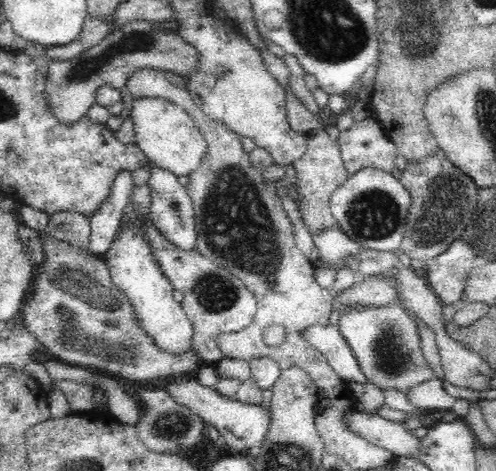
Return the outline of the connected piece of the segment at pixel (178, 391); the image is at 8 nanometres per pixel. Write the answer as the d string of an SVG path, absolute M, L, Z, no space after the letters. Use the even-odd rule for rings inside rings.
M186 378L174 380L172 384L168 384L166 392L172 394L176 404L186 406L204 424L214 426L220 434L220 444L226 444L228 448L232 448L236 452L242 452L242 450L248 450L248 448L260 448L266 434L268 434L270 424L274 422L272 406L250 406L250 404L238 402L236 398L224 398L214 388L200 386L198 380L186 380Z

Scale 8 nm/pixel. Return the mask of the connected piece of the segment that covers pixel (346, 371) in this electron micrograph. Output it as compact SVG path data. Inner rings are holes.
M330 324L310 326L304 330L304 340L308 346L318 350L318 354L322 354L326 364L334 370L334 374L340 376L340 380L366 384L366 378L362 376L352 350L340 336L340 328L334 328Z

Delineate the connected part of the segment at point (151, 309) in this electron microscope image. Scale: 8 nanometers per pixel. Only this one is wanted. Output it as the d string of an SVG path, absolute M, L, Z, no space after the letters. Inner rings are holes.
M138 214L136 218L124 222L118 234L114 236L110 250L104 254L104 260L110 266L114 284L122 288L124 294L130 298L130 304L134 306L134 314L138 316L138 322L142 322L142 330L156 340L158 348L170 354L180 354L190 346L194 346L192 322L186 316L184 306L174 300L176 288L170 284L170 280L162 274L162 268L158 266L158 258L154 256L154 250L146 238L148 220L150 214Z

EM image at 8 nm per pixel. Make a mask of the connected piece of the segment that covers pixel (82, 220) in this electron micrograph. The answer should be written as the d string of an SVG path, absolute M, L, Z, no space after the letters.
M66 210L50 216L52 216L52 224L46 230L50 236L54 236L60 242L78 246L80 250L86 250L90 246L92 220L88 216L80 212L66 212Z

